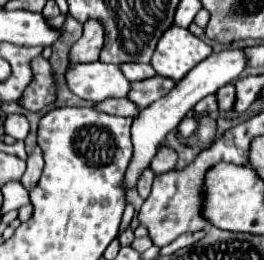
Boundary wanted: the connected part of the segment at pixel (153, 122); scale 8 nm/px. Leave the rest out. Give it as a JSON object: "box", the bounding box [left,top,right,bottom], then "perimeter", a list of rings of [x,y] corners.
{"box":[123,48,245,192],"perimeter":[[[231,48],[231,50],[223,50],[219,54],[211,54],[205,62],[199,62],[185,78],[181,78],[181,82],[175,84],[175,88],[161,100],[153,102],[151,106],[143,108],[135,118],[133,118],[133,126],[131,126],[131,138],[133,138],[133,158],[127,166],[127,172],[123,176],[123,190],[129,192],[137,186],[137,180],[141,176],[141,172],[145,168],[149,168],[159,144],[165,140],[165,136],[177,128],[177,124],[185,118],[185,114],[205,96],[217,92],[221,86],[233,82],[241,72],[245,70],[245,56],[241,54],[239,48]]]}

